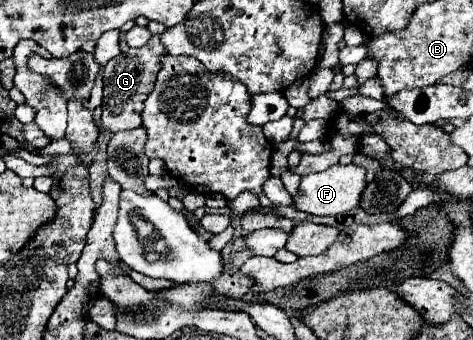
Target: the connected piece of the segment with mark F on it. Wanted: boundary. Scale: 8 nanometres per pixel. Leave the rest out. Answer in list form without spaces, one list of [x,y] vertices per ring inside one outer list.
[[[354,163],[350,165],[332,165],[326,171],[316,171],[306,177],[302,177],[300,187],[298,187],[298,197],[294,199],[294,207],[298,211],[306,211],[312,215],[340,215],[346,211],[352,211],[358,207],[362,199],[362,191],[366,187],[366,169],[358,167]]]

